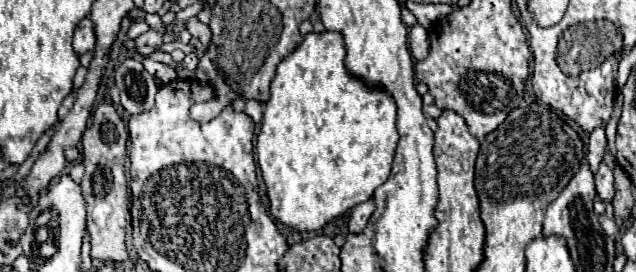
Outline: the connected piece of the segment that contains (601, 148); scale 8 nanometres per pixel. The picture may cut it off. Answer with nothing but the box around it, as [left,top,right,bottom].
[588,127,606,173]

